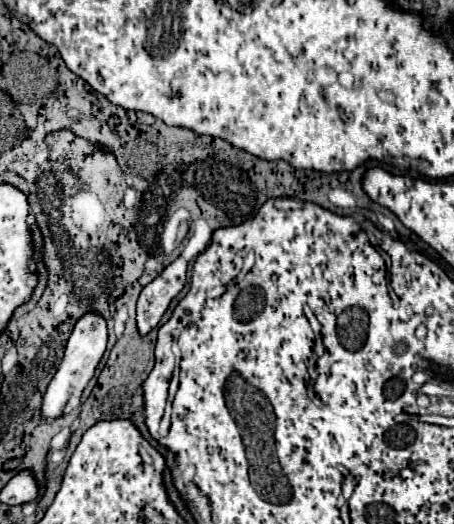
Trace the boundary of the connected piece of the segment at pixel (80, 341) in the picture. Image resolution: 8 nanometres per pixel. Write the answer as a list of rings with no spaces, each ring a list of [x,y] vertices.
[[[87,312],[83,314],[75,326],[73,326],[73,332],[69,336],[69,342],[67,342],[67,348],[65,348],[65,356],[63,356],[63,362],[57,370],[57,374],[53,376],[45,396],[43,396],[43,418],[57,418],[63,414],[63,406],[67,402],[69,396],[79,396],[83,392],[83,388],[89,384],[89,380],[93,378],[95,374],[95,368],[105,352],[105,346],[107,346],[107,322],[101,314],[97,312]]]

